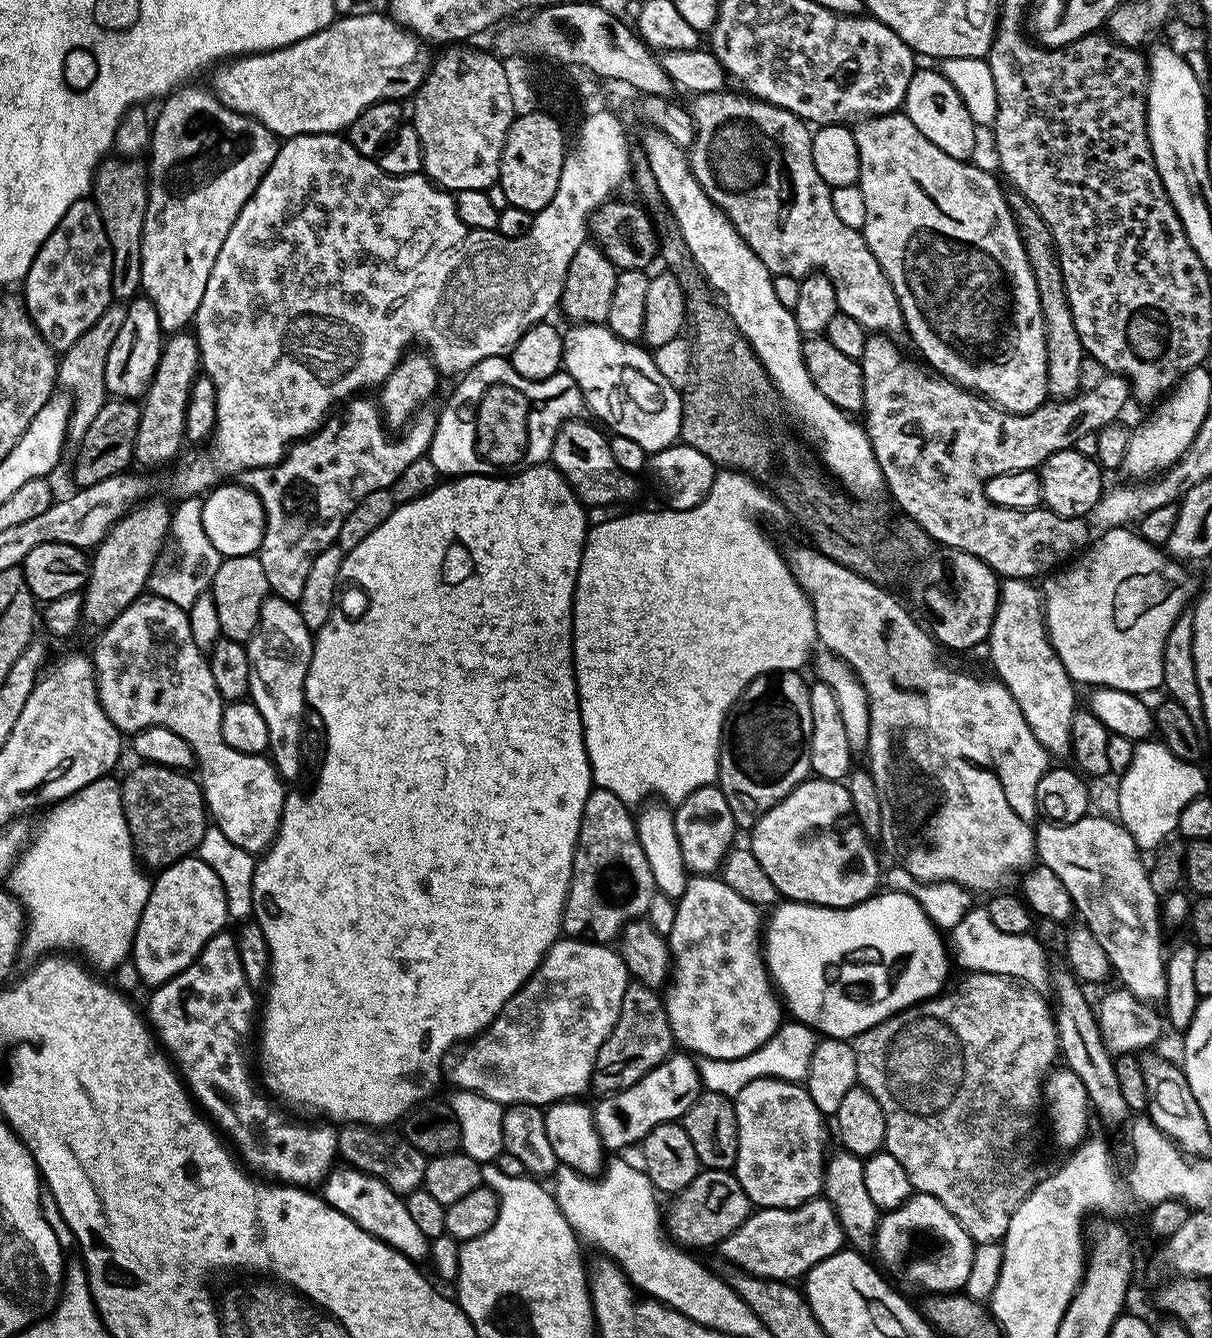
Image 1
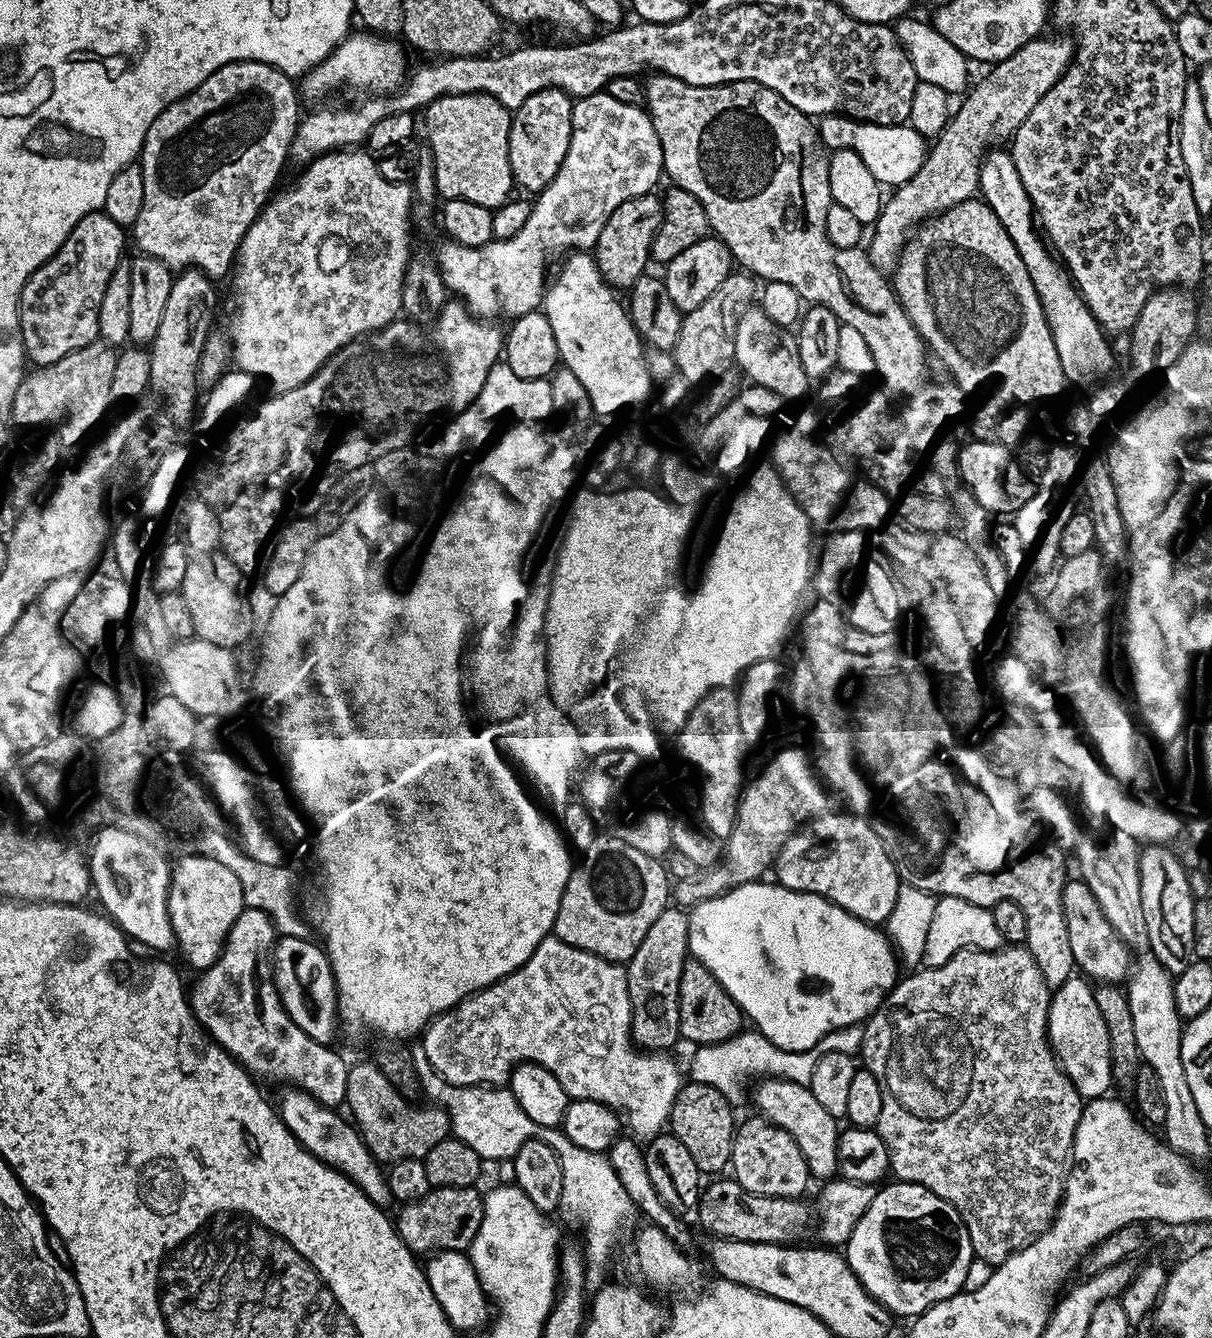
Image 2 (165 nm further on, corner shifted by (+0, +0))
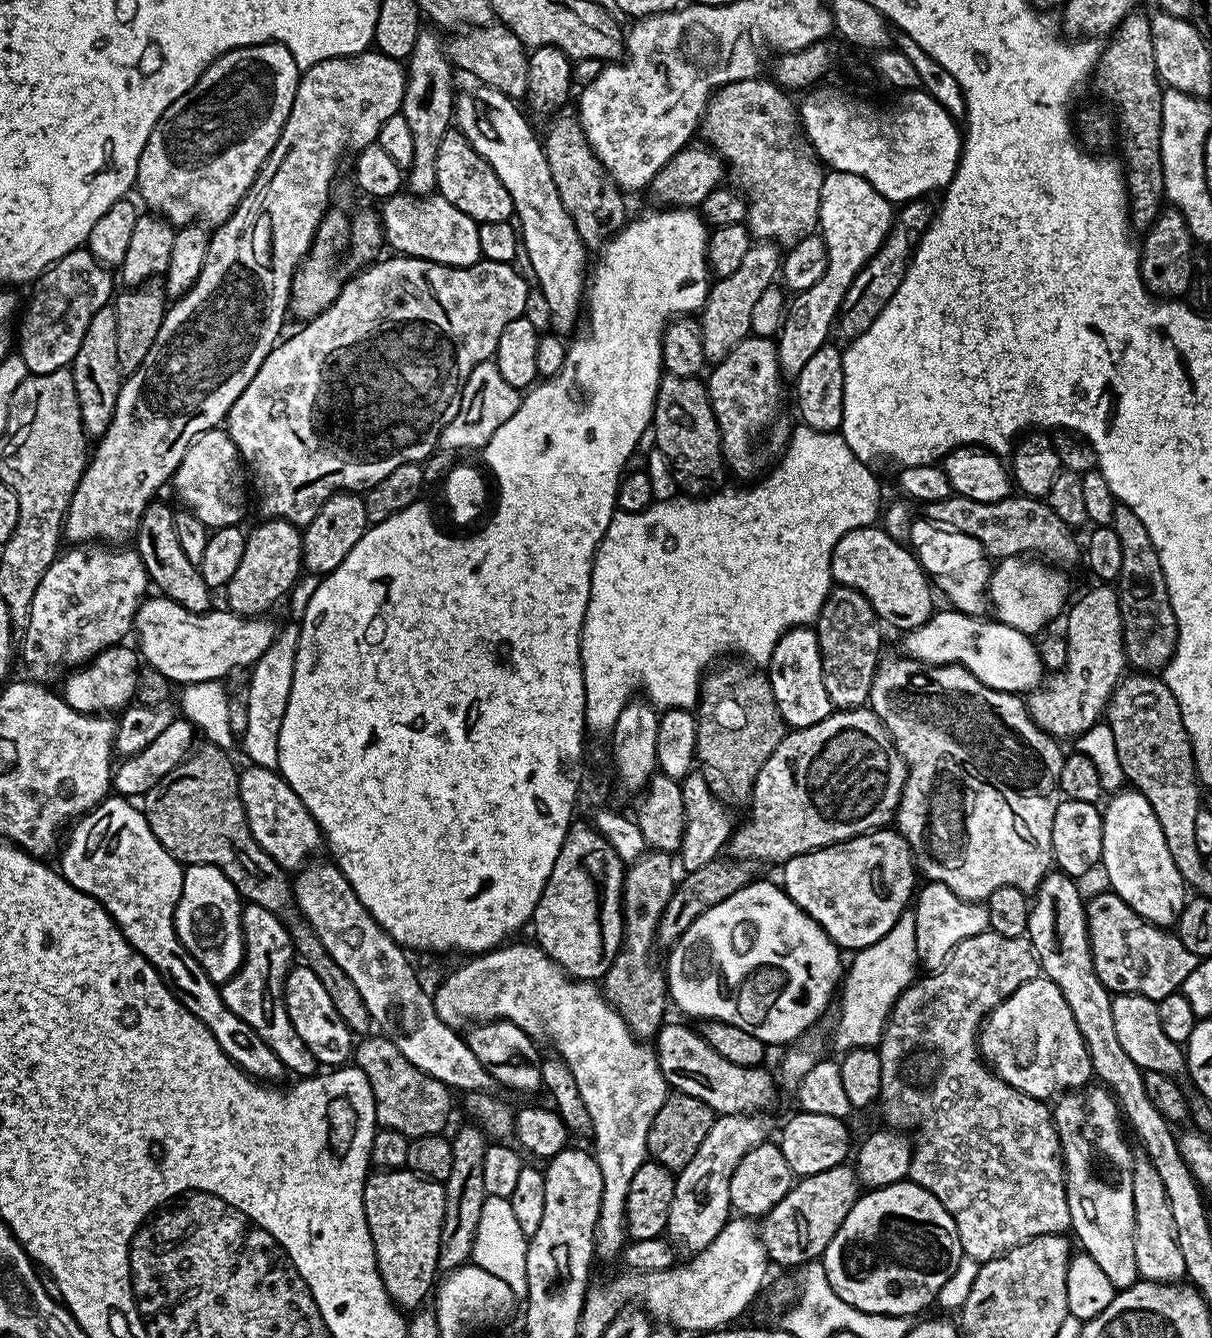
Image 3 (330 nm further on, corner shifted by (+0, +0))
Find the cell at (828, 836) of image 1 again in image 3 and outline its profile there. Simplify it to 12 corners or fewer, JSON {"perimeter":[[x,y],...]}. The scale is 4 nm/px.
{"perimeter":[[891,827],[782,865],[784,893],[841,950],[874,946],[918,869]]}

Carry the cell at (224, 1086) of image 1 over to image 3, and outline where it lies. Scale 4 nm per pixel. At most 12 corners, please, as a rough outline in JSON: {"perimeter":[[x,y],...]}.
{"perimeter":[[270,910],[240,913],[244,962],[220,996],[282,1058],[317,1075],[284,1005],[292,939]]}

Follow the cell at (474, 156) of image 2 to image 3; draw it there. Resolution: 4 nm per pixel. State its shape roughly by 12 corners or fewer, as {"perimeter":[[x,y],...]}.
{"perimeter":[[459,130],[438,146],[436,192],[479,225],[512,199]]}

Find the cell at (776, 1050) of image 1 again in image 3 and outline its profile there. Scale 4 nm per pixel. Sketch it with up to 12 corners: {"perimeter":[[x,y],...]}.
{"perimeter":[[913,909],[853,956],[833,1038],[877,1047],[919,961]]}

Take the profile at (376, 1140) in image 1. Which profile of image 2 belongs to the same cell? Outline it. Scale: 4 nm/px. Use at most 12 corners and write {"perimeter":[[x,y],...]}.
{"perimeter":[[379,1063],[348,1069],[344,1104],[377,1161],[423,1161],[443,1108],[408,1104]]}

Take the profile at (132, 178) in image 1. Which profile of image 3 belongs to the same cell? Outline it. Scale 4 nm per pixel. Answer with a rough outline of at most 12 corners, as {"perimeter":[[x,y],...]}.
{"perimeter":[[115,307],[98,310],[70,371],[85,433],[110,426],[122,383]]}

